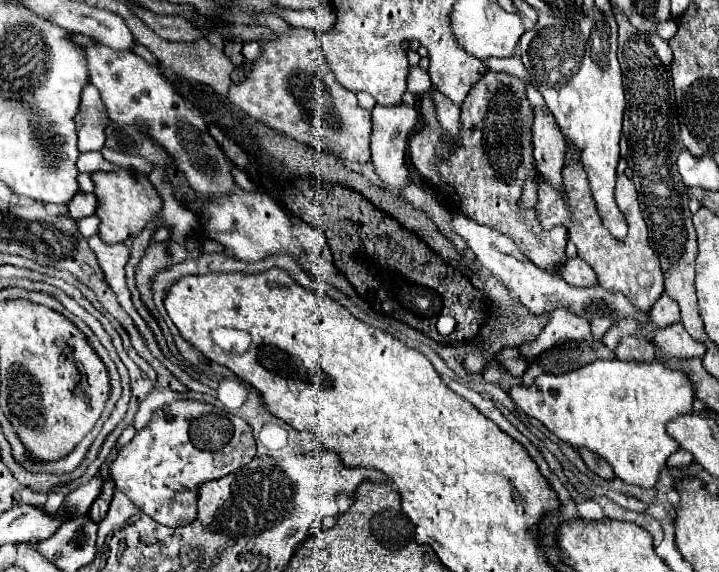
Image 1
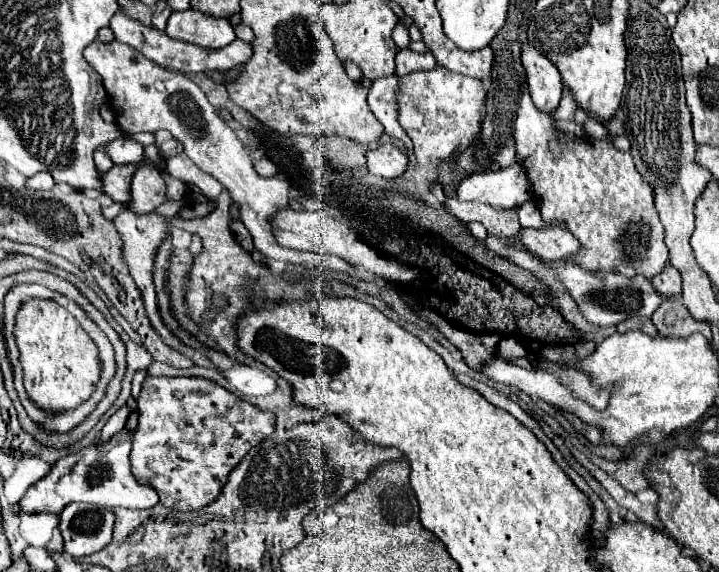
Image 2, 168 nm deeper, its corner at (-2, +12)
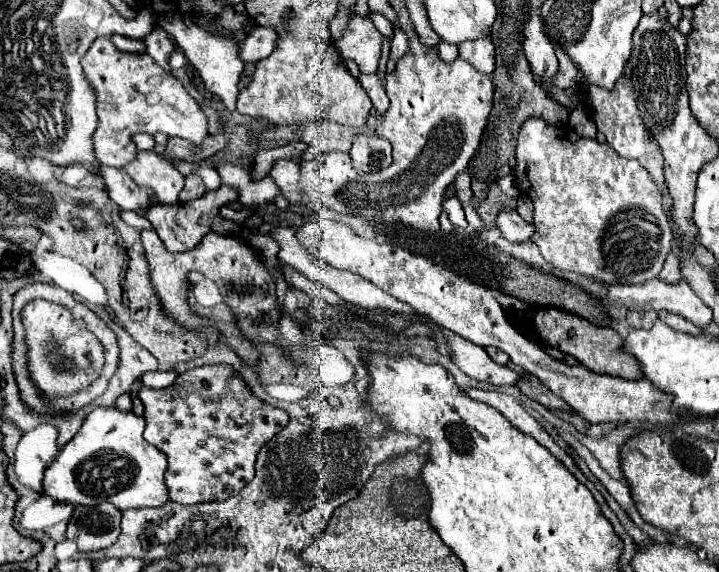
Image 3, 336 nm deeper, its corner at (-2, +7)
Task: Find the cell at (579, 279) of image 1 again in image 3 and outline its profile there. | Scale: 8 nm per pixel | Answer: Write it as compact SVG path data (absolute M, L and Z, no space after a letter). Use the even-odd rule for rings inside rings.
M502 209L496 217L496 225L502 231L502 237L512 243L530 241L534 235L534 225L526 223L514 209Z

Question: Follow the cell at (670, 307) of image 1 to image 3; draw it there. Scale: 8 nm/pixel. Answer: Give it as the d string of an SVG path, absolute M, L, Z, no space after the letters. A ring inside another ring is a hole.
M668 253L658 279L666 281L666 283L678 283L678 279L682 279L682 275L680 275L680 261L678 261L678 257L674 253Z

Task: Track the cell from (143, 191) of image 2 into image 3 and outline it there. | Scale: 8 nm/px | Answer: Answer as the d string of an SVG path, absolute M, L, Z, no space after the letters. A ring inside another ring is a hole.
M138 151L136 159L126 165L128 175L138 185L150 185L158 193L160 203L178 203L178 193L184 187L184 175L172 161L154 151Z

